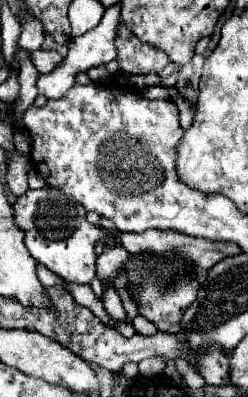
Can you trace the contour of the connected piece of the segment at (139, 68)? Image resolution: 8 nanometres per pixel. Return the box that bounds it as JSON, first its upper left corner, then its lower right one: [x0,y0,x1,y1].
[118,24,170,74]

